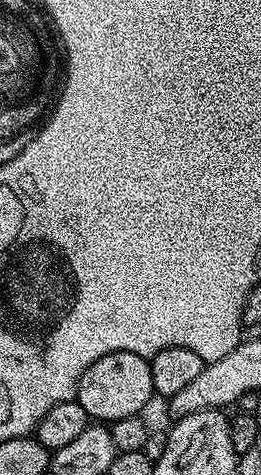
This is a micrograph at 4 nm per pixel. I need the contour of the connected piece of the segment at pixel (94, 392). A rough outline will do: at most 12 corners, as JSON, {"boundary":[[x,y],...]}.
{"boundary":[[117,351],[92,361],[76,401],[109,425],[154,398],[149,358]]}

